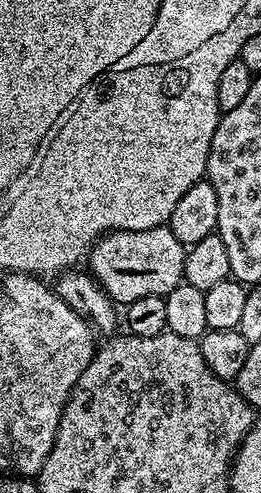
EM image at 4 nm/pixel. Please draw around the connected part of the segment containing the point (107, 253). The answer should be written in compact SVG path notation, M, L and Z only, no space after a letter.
M169 224L158 225L148 231L116 231L106 233L95 241L94 246L90 248L88 269L107 296L119 306L125 307L136 299L144 299L144 295L165 297L176 286L183 284L187 252L187 246L182 245L176 235L172 235Z

